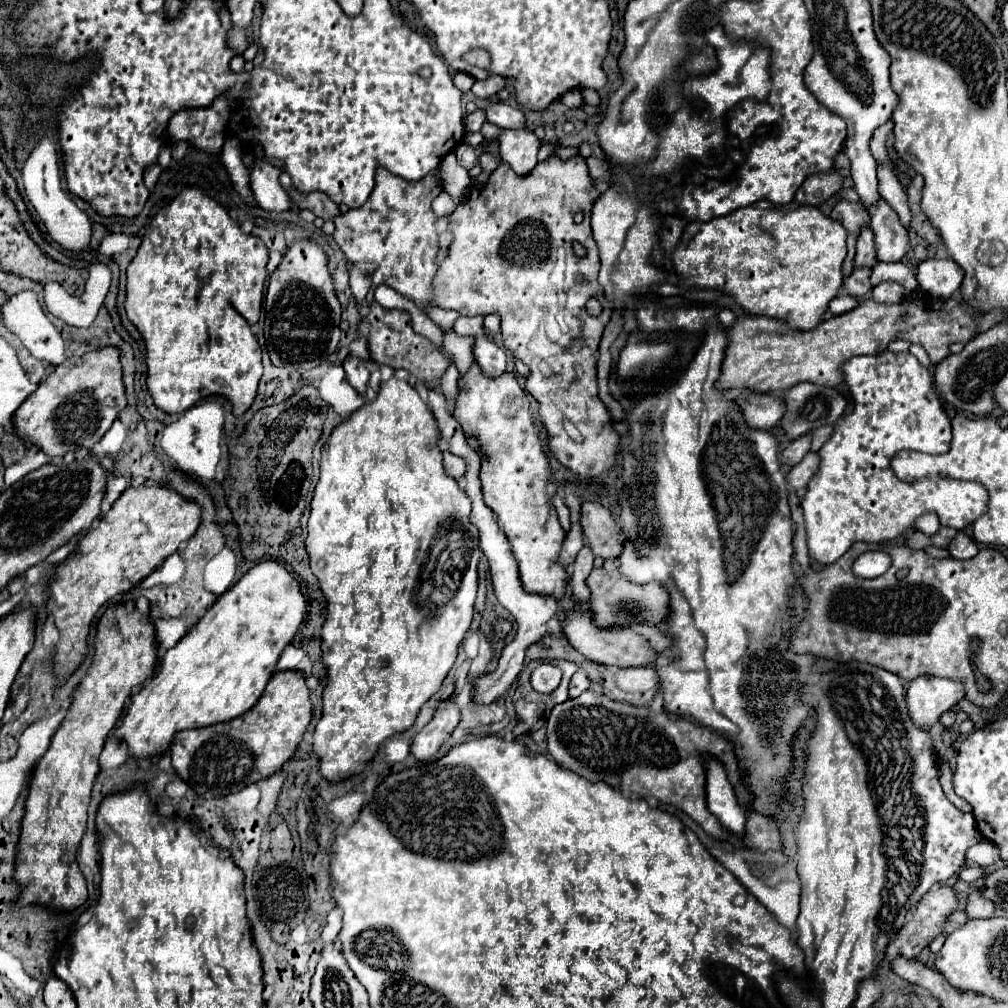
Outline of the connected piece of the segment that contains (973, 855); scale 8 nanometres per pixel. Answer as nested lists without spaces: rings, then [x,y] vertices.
[[[981,840],[973,846],[973,850],[967,854],[967,860],[977,866],[993,866],[999,860],[999,850],[989,840]]]

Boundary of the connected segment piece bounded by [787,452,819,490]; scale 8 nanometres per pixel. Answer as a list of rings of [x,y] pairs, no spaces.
[[[809,452],[791,472],[789,472],[789,484],[795,488],[795,490],[801,490],[809,484],[811,476],[817,472],[817,466],[819,466],[819,454],[817,452]]]

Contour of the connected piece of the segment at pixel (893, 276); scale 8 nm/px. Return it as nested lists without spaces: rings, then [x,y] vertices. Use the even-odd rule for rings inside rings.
[[[877,262],[871,272],[871,284],[877,286],[879,282],[885,282],[885,280],[893,280],[893,282],[903,284],[909,294],[919,290],[919,284],[915,280],[915,272],[909,266],[905,266],[903,262]]]

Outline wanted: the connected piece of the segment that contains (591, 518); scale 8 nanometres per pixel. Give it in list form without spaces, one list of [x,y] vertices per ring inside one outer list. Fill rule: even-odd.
[[[583,500],[579,522],[595,556],[617,558],[621,554],[623,544],[617,542],[617,522],[609,508],[595,500]]]

